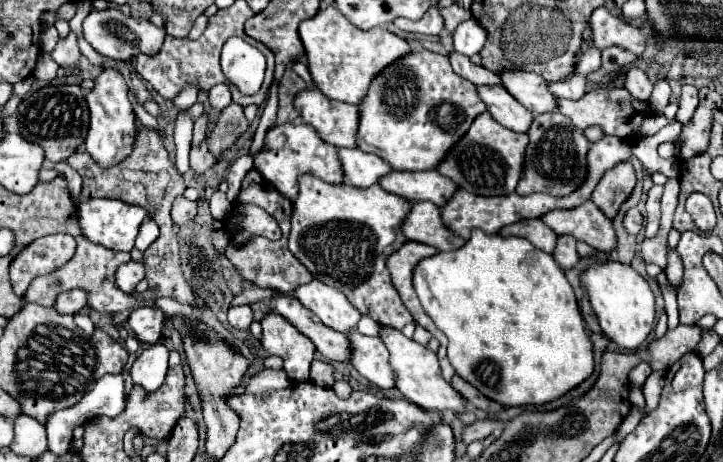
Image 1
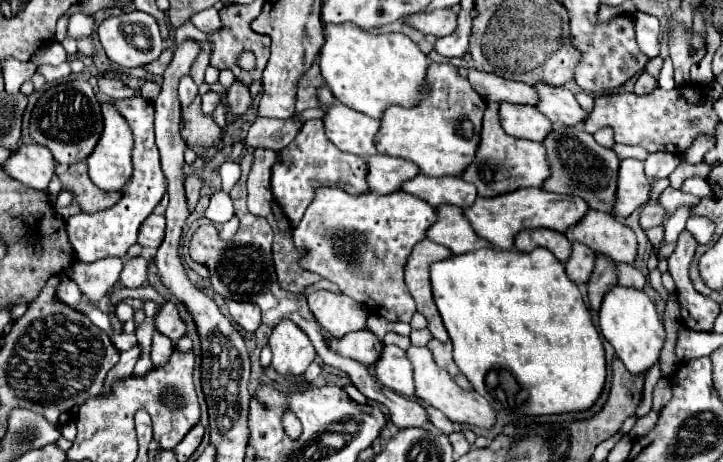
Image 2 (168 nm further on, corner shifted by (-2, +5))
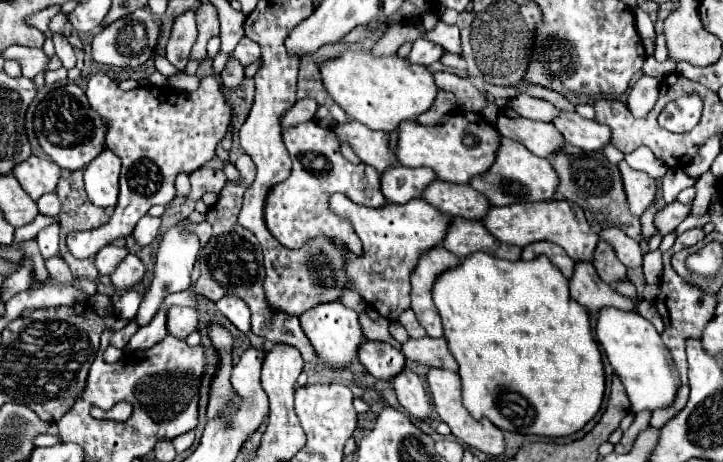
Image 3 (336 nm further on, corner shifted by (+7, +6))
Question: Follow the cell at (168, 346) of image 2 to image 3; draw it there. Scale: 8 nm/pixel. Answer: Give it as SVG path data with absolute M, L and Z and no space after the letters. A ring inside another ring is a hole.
M193 212L191 216L187 216L185 220L177 222L175 226L171 226L161 242L159 242L159 250L157 250L157 262L155 262L155 268L153 268L153 280L151 280L151 286L149 290L145 292L145 298L141 302L141 308L135 316L135 322L139 326L147 324L151 320L151 316L155 316L155 312L159 310L159 300L163 302L163 298L167 294L173 294L173 292L181 292L181 290L189 290L191 288L191 270L193 270L193 264L197 260L197 252L199 252L199 238L195 232L189 232L185 230L187 224L199 224L203 222L205 218L199 218L199 212Z

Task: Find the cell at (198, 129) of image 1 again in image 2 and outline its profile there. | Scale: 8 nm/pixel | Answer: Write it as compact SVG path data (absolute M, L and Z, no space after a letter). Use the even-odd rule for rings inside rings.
M208 91L208 93L202 97L202 113L208 115L208 117L212 117L212 115L214 115L214 109L220 105L220 101L222 101L222 97L220 97L218 93Z

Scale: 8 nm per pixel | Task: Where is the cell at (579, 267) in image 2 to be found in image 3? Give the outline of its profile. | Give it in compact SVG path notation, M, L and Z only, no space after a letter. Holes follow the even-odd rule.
M593 264L575 266L575 276L571 278L571 296L591 312L599 312L603 308L617 308L625 312L635 310L629 298L621 296L609 284L599 280Z

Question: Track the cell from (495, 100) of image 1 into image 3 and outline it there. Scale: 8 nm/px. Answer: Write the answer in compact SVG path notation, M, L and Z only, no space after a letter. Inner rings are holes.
M501 112L495 126L501 136L521 142L529 152L539 158L549 158L551 154L565 148L565 140L553 124L525 120L523 116L517 116L513 112Z

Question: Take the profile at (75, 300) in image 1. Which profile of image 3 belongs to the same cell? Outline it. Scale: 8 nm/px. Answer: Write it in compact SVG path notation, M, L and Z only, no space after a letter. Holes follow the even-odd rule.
M113 244L105 246L99 250L99 254L95 256L95 264L97 264L97 270L101 272L101 276L105 274L111 274L115 270L115 266L129 254L129 250L123 246L123 248L117 248Z

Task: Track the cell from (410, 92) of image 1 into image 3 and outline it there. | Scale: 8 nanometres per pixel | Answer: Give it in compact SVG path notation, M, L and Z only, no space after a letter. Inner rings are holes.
M459 112L453 114L443 126L421 126L413 120L403 122L399 128L399 144L397 156L399 162L407 168L427 166L435 170L439 180L467 184L471 178L487 172L497 158L499 150L499 132L475 112Z

